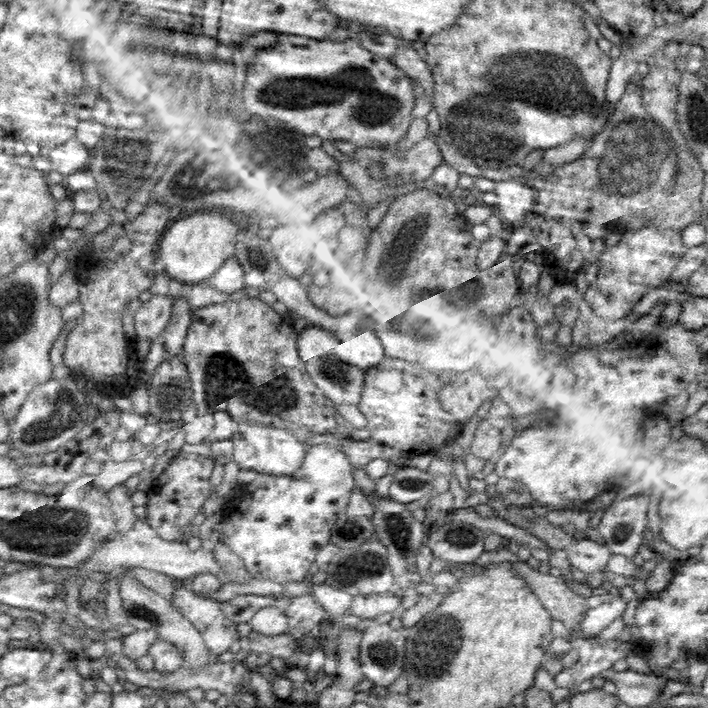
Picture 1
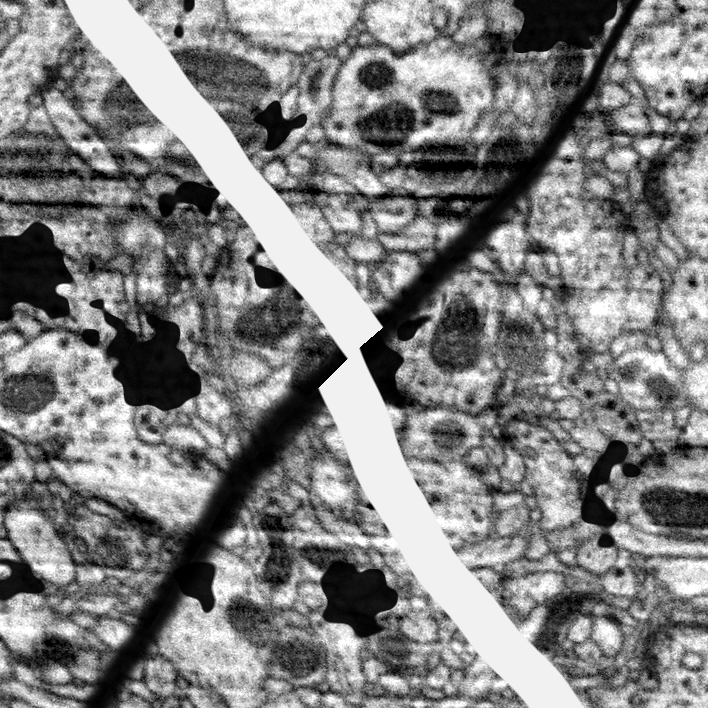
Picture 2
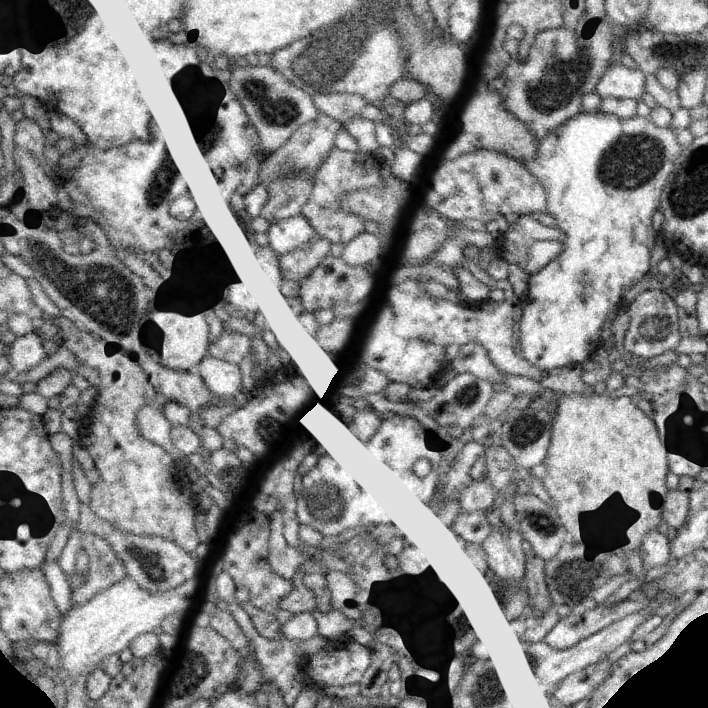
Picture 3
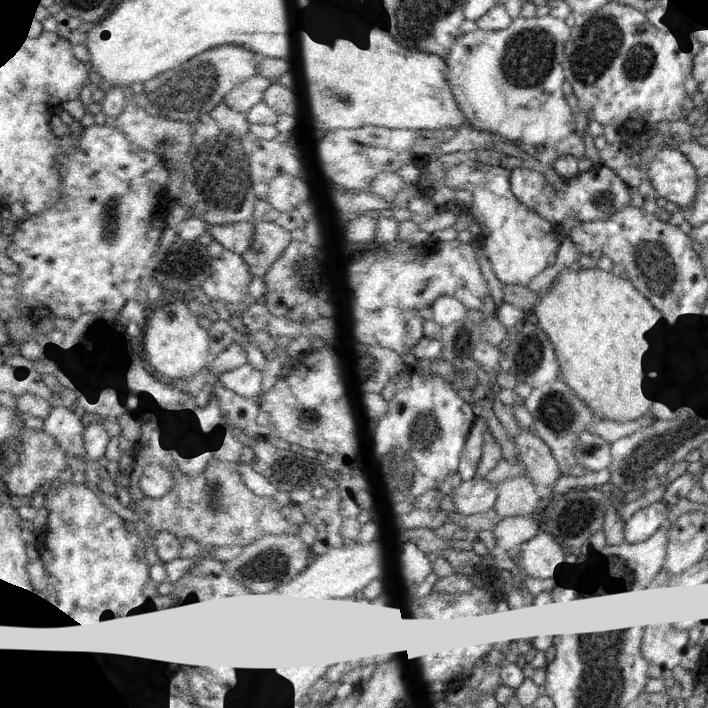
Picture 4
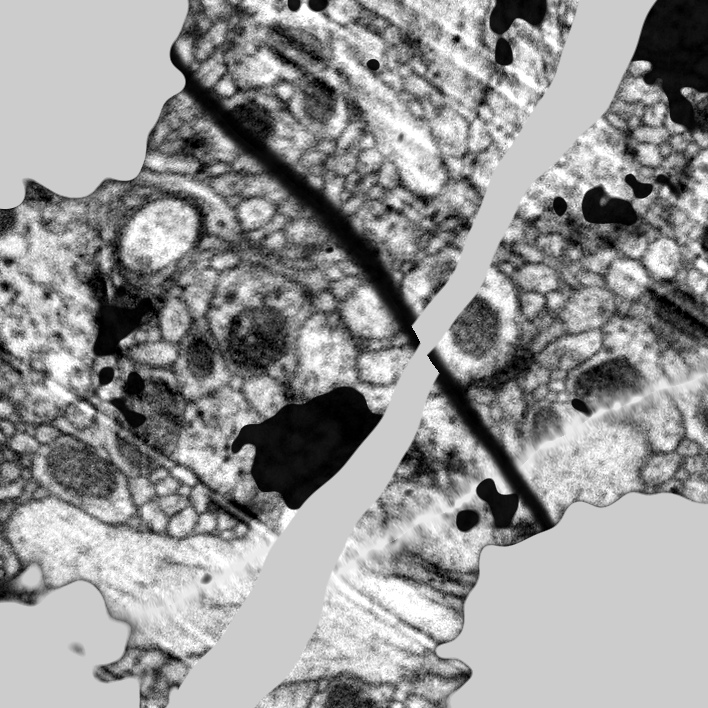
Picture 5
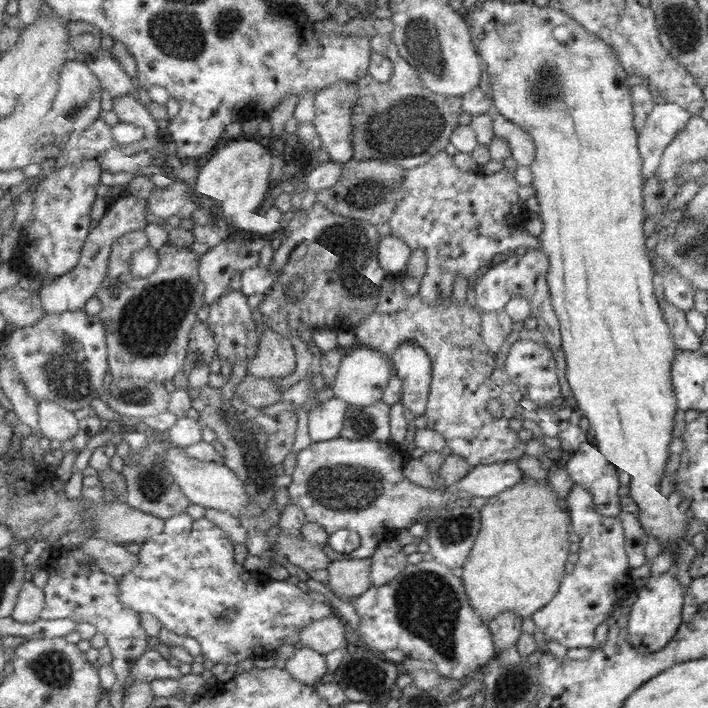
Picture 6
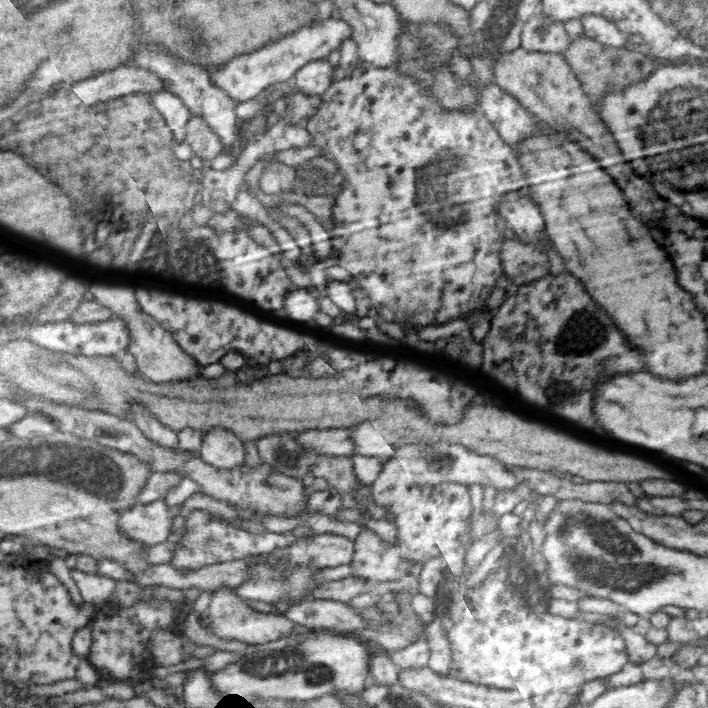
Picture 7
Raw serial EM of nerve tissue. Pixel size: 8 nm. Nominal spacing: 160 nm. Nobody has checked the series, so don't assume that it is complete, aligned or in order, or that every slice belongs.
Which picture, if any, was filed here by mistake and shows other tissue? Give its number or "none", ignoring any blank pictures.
7

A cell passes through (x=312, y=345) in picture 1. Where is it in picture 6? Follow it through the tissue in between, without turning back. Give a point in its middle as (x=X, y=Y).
(x=363, y=373)

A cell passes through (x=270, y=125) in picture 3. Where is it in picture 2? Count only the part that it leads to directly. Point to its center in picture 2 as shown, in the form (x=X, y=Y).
(x=314, y=87)

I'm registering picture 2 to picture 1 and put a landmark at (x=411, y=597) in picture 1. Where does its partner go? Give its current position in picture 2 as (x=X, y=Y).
(x=276, y=586)

